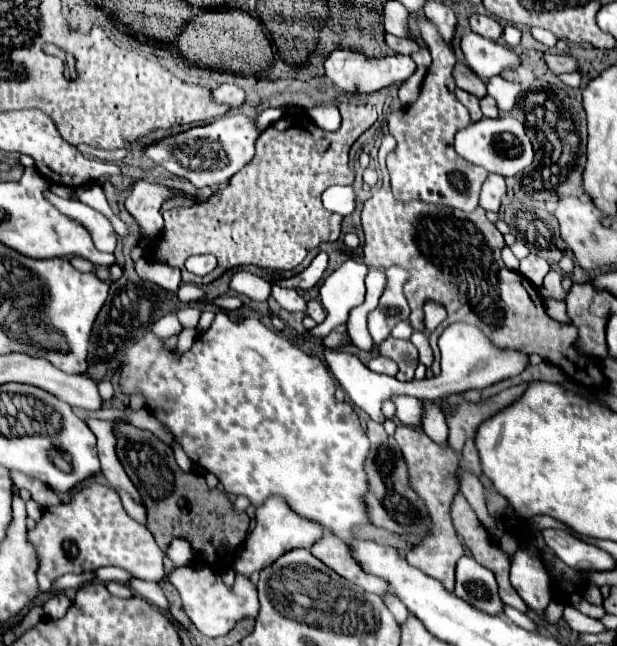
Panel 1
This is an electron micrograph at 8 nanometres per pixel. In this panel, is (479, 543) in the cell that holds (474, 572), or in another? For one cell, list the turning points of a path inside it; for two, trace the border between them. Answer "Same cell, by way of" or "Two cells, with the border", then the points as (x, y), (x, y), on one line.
Two cells, with the border (467, 554), (470, 554), (481, 566), (484, 566), (495, 575), (499, 596), (504, 605)

